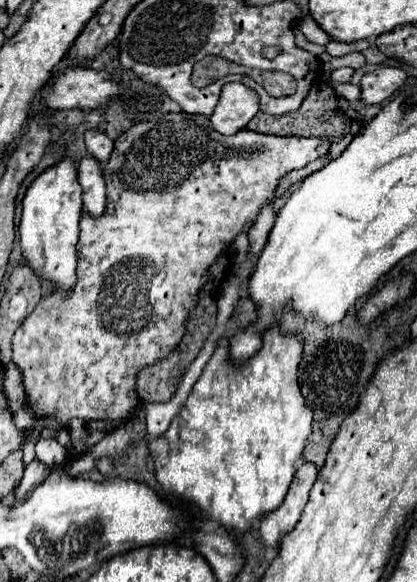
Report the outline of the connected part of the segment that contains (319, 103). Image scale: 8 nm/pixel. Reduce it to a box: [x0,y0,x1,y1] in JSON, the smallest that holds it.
[247,84,361,198]

